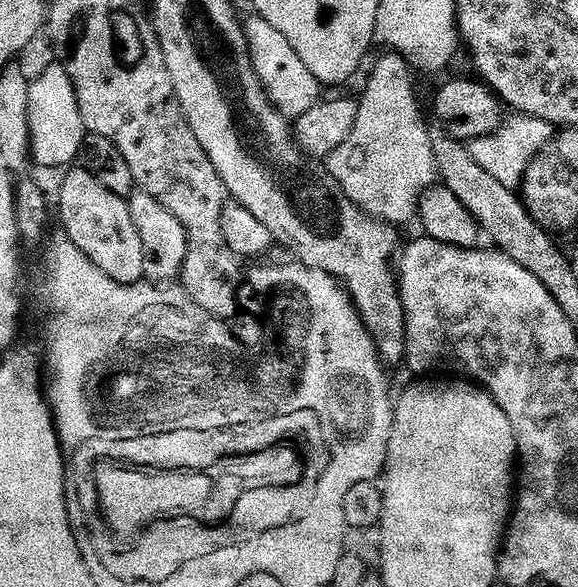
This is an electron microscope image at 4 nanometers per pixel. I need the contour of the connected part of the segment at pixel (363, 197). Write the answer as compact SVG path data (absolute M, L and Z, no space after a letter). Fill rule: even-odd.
M396 53L384 54L384 59L375 67L367 83L367 104L362 104L359 119L351 136L341 151L348 165L349 179L343 182L345 193L369 215L392 225L411 223L420 218L423 195L440 182L439 161L436 140L431 140L431 127L423 116L419 104L419 91L415 88L416 72L402 56Z

